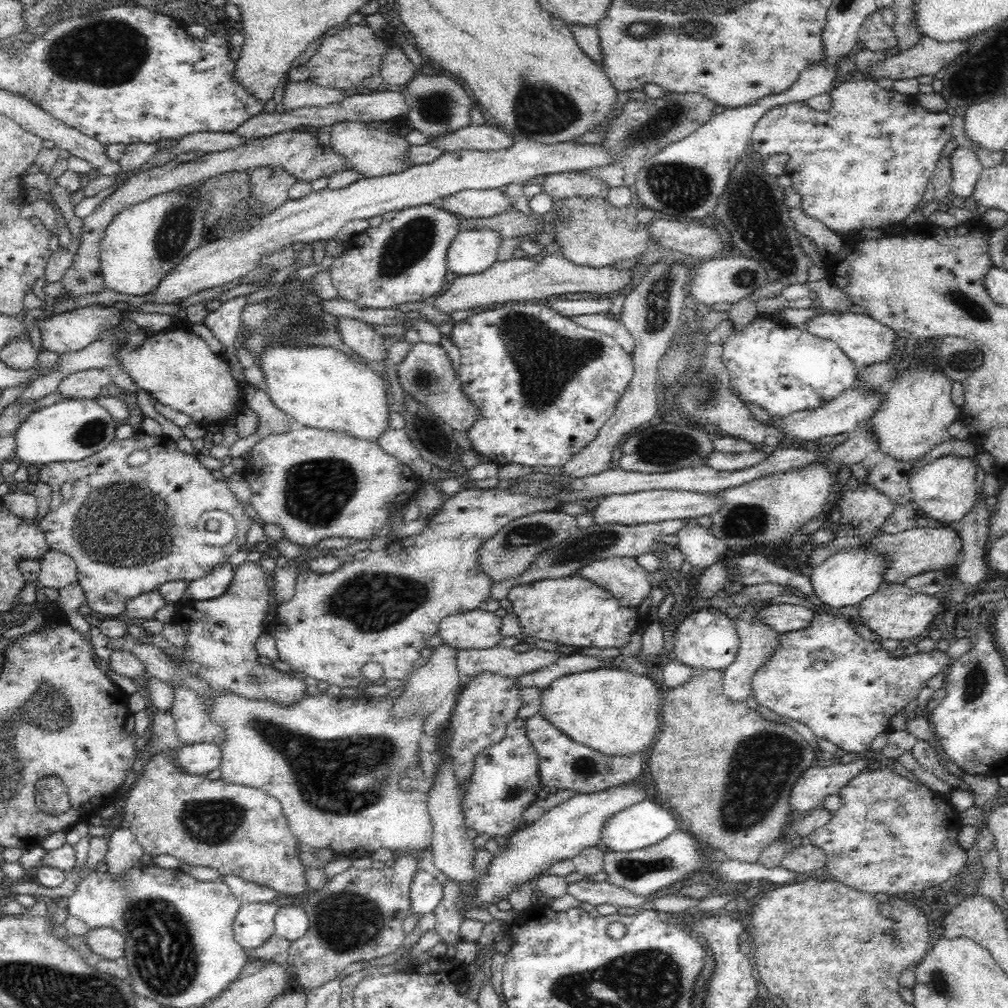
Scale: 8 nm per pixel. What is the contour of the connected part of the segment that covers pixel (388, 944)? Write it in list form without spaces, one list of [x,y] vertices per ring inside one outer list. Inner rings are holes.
[[[402,855],[382,870],[360,870],[350,867],[330,878],[324,888],[310,893],[308,902],[300,902],[309,918],[308,930],[298,940],[290,942],[288,950],[281,957],[284,964],[288,965],[290,973],[296,978],[296,982],[305,990],[312,990],[329,980],[341,977],[344,968],[352,962],[382,958],[404,946],[407,935],[402,929],[402,924],[408,915],[408,906],[410,906],[408,890],[416,868],[416,859],[412,855]]]

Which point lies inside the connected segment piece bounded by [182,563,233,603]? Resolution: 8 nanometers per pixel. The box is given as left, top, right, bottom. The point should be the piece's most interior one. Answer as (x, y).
(213, 585)

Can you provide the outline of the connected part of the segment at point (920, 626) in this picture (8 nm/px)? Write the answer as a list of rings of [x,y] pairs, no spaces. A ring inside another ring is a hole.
[[[883,581],[878,591],[866,598],[857,608],[860,620],[880,638],[892,638],[907,643],[907,639],[914,638],[927,630],[939,610],[938,603],[933,595],[919,594],[905,585]]]

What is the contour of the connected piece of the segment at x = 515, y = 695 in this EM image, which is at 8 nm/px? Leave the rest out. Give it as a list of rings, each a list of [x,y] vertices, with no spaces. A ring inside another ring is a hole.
[[[481,673],[472,676],[468,683],[460,686],[454,715],[450,716],[454,732],[452,732],[451,748],[448,753],[453,761],[453,773],[461,794],[464,794],[464,789],[461,787],[466,784],[466,778],[470,778],[476,754],[482,752],[482,748],[500,742],[508,722],[516,719],[516,712],[521,702],[518,686],[512,679],[499,674]]]

